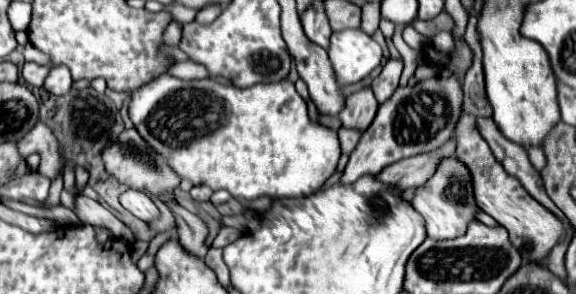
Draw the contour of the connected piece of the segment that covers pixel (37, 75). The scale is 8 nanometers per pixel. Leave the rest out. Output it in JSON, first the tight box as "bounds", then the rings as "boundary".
{"bounds":[22,62,50,86],"boundary":[[[26,62],[24,68],[22,68],[24,80],[32,86],[44,86],[44,80],[46,80],[48,72],[50,72],[48,66],[38,66],[38,64],[32,64],[32,62]]]}

